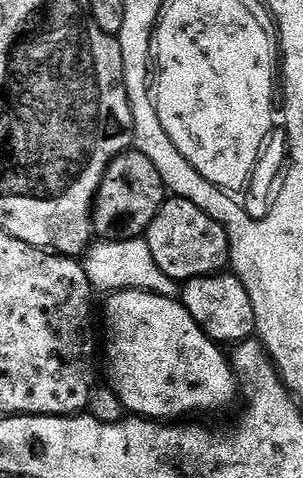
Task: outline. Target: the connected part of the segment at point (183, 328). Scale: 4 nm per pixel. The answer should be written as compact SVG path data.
M124 289L120 293L113 293L107 298L104 305L104 333L102 329L102 357L108 360L108 380L107 384L116 393L118 399L124 405L129 414L142 417L150 421L163 421L165 423L175 422L177 419L188 419L191 413L220 413L223 409L228 409L232 404L238 401L238 382L236 375L232 371L229 358L223 353L221 346L217 342L211 341L194 323L190 311L186 311L183 300L174 297L163 297L154 295L146 291L137 289Z

